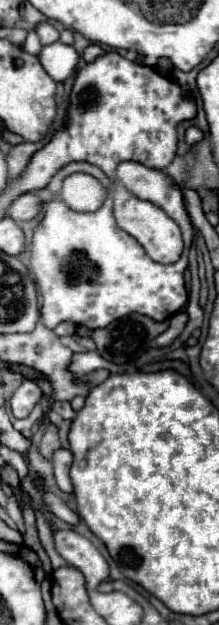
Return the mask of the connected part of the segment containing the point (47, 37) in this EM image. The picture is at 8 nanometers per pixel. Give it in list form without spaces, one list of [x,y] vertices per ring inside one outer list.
[[[47,21],[39,23],[39,27],[35,27],[35,33],[37,33],[41,45],[49,45],[49,43],[55,43],[59,39],[59,31]]]

